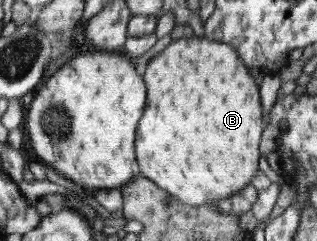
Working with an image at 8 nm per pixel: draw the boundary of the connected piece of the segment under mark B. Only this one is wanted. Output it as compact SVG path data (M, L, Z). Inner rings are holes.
M197 35L175 39L157 56L152 57L145 68L141 70L146 85L147 105L145 105L145 113L143 113L141 121L139 121L137 139L135 139L135 149L137 149L136 161L139 163L142 176L153 181L159 188L171 194L175 200L195 207L227 199L235 195L235 193L239 193L247 185L252 184L253 178L257 176L261 168L260 159L262 156L261 151L259 151L259 144L263 135L263 108L260 102L259 84L258 86L255 84L255 80L253 80L249 70L239 57L236 49L233 49L226 43Z

